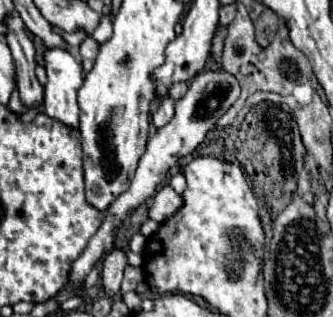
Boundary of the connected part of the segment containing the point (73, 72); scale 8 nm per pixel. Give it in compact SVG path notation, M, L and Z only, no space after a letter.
M45 48L43 52L45 58L45 70L47 70L47 86L45 86L45 114L49 114L51 118L61 120L67 126L77 128L79 126L79 106L77 106L77 92L83 86L83 68L79 64L79 60L63 50L63 48Z

